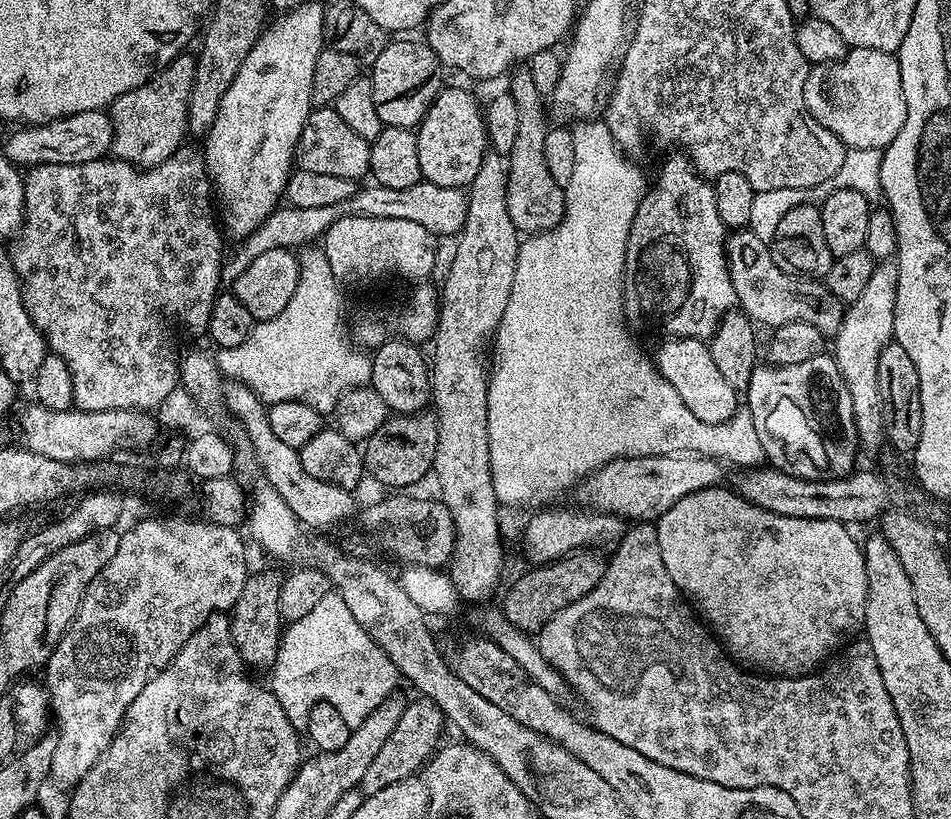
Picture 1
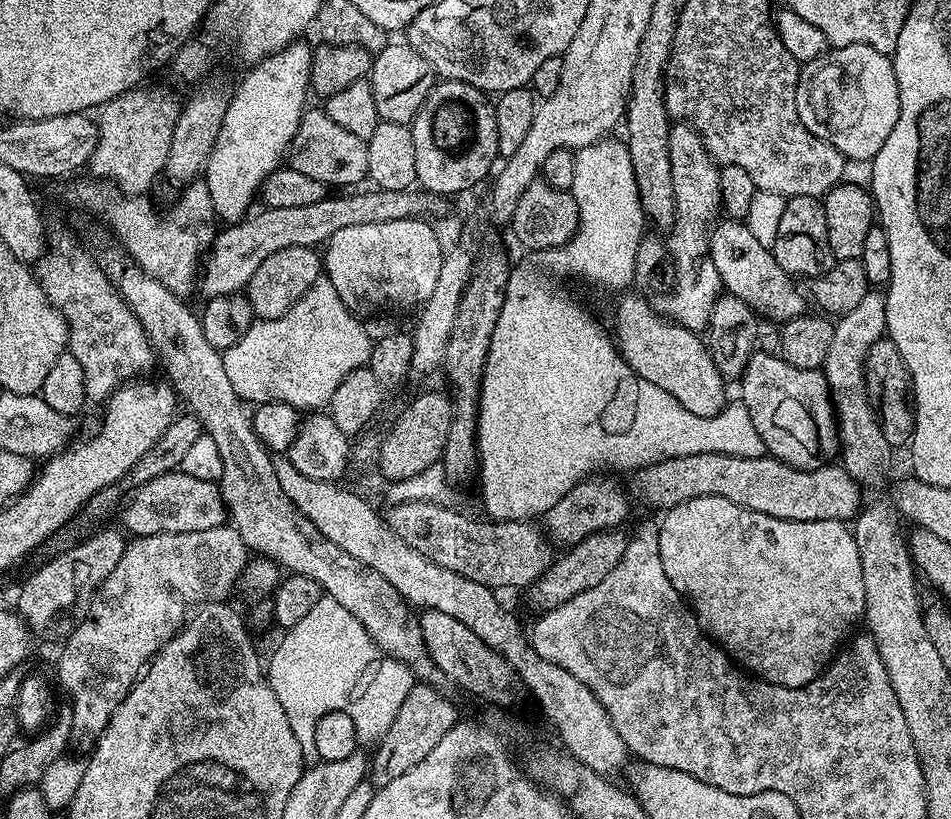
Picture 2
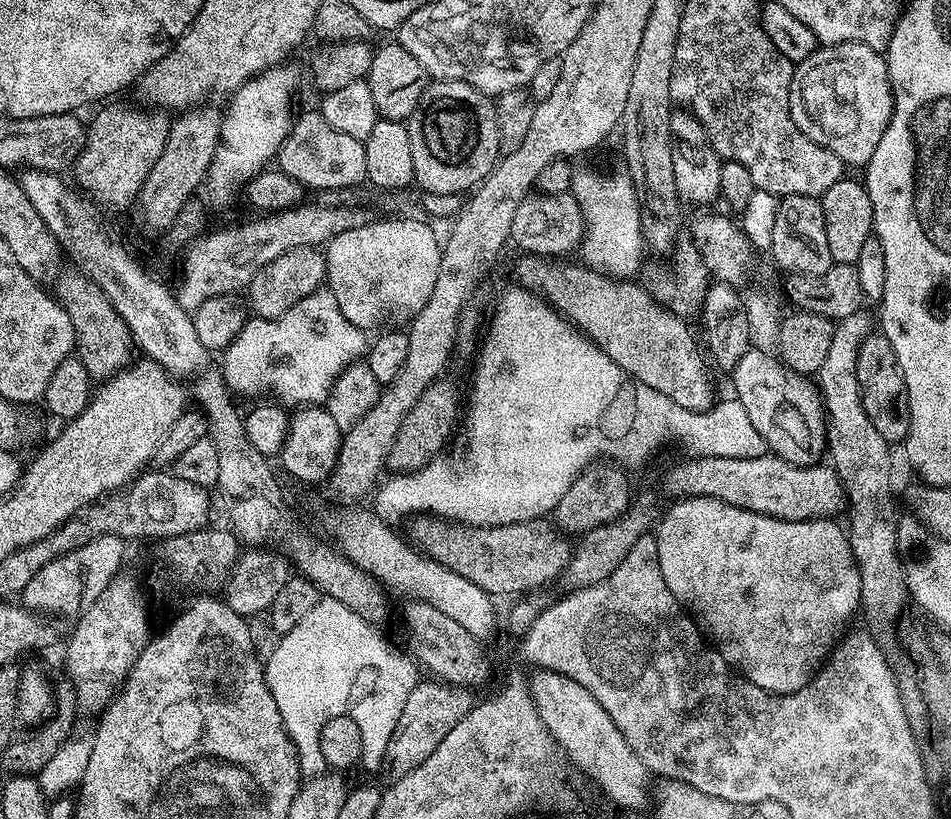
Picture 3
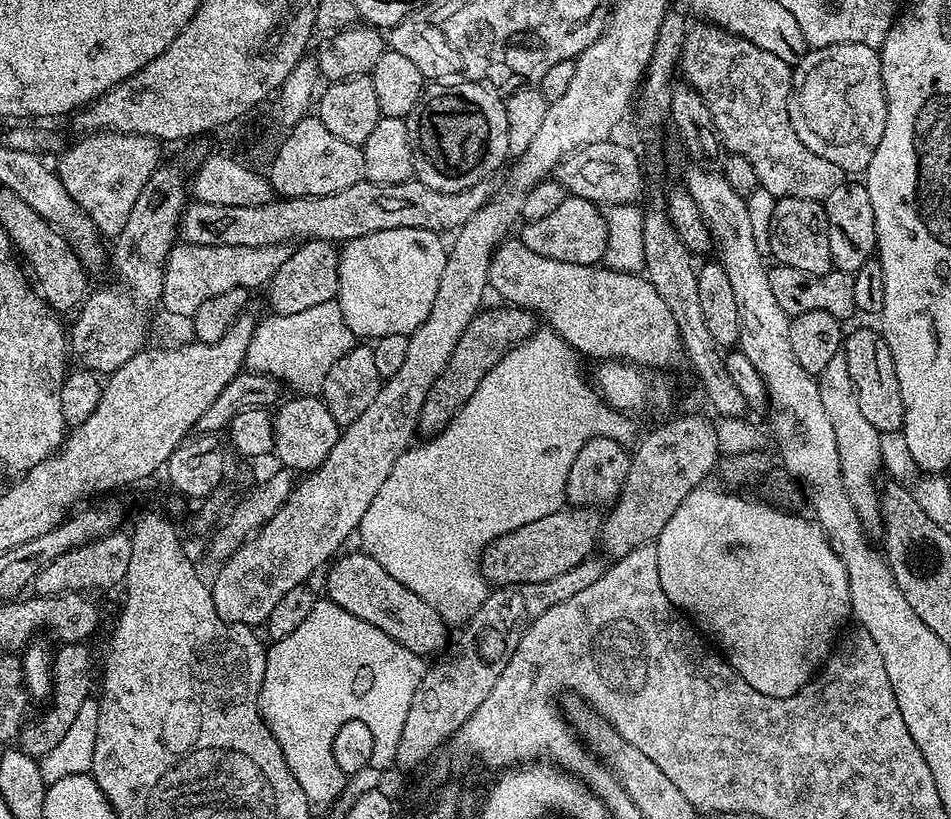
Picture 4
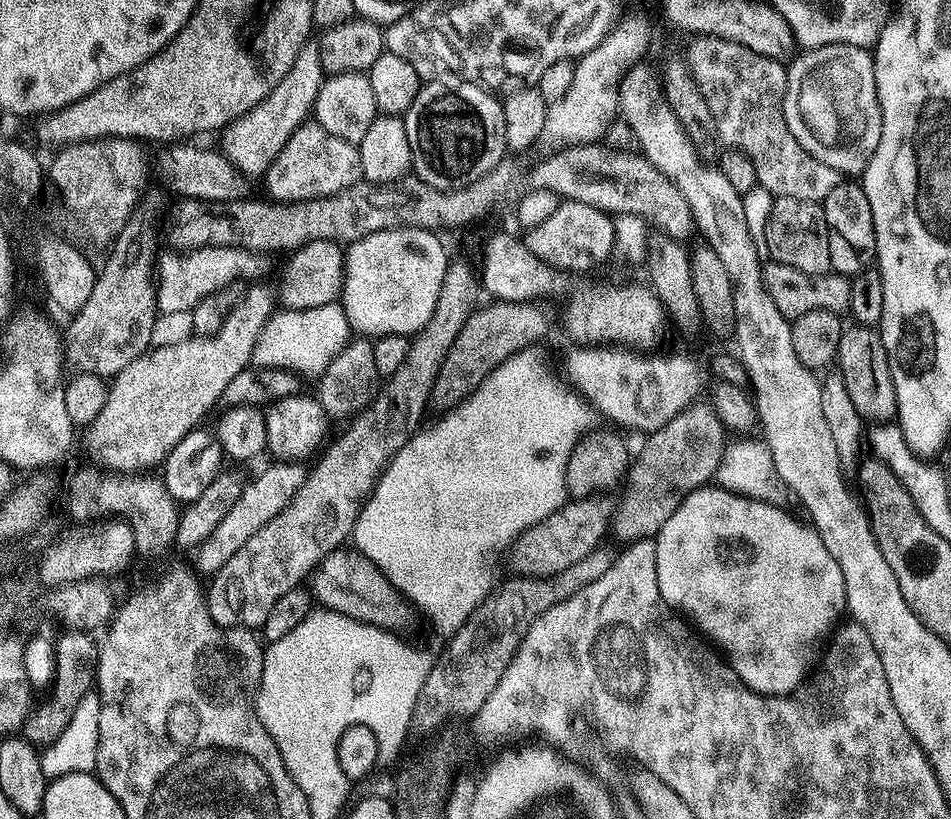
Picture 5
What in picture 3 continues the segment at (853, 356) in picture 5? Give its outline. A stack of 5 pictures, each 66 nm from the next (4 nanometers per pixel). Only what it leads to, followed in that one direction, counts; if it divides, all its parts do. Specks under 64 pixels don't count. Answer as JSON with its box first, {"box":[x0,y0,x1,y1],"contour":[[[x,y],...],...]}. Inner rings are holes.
{"box":[856,334,910,446],"contour":[[[869,334],[864,337],[858,350],[856,373],[866,418],[874,422],[874,430],[882,434],[889,446],[903,445],[910,430],[910,402],[906,394],[906,382],[898,366],[898,358],[894,358],[894,346],[890,346],[884,335]]]}

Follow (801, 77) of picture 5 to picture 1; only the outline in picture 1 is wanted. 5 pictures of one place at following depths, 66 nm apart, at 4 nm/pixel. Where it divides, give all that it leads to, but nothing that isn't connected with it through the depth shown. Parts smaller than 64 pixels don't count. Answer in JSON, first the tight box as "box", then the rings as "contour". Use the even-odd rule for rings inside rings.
{"box":[804,47,906,149],"contour":[[[849,47],[841,60],[832,64],[813,64],[808,69],[804,87],[804,107],[822,126],[826,126],[844,143],[845,149],[885,149],[906,122],[906,94],[902,94],[902,70],[899,59],[891,52]]]}

